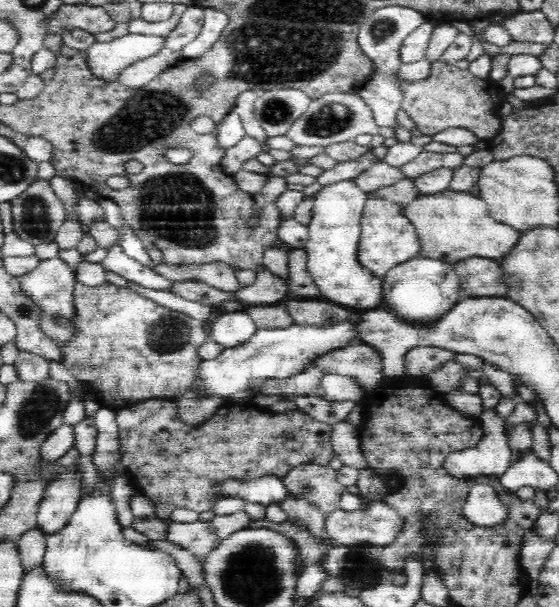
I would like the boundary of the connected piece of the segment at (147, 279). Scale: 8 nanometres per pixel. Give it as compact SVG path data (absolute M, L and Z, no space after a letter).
M120 245L113 246L108 251L105 259L101 262L106 271L112 271L120 274L131 280L137 282L146 288L157 290L173 290L177 285L176 282L158 274L152 267L142 264L139 260L128 256Z

